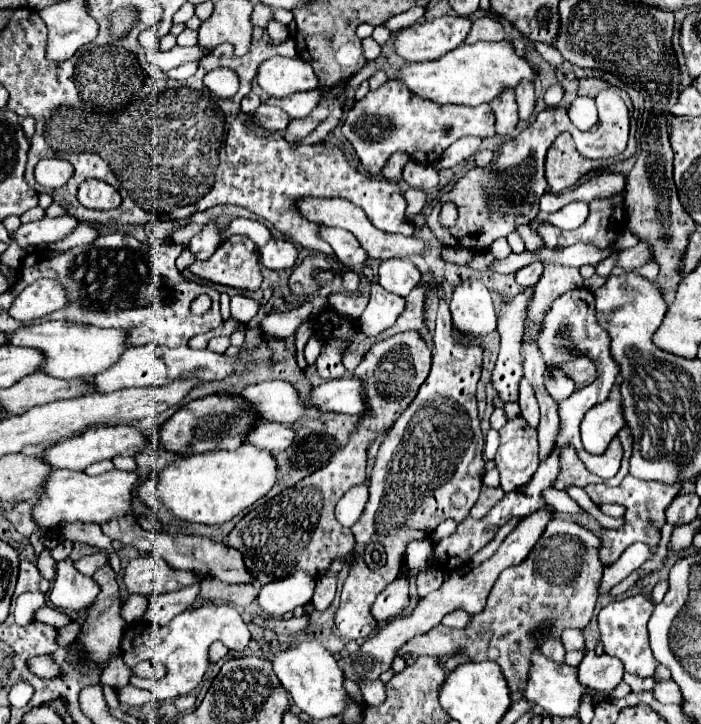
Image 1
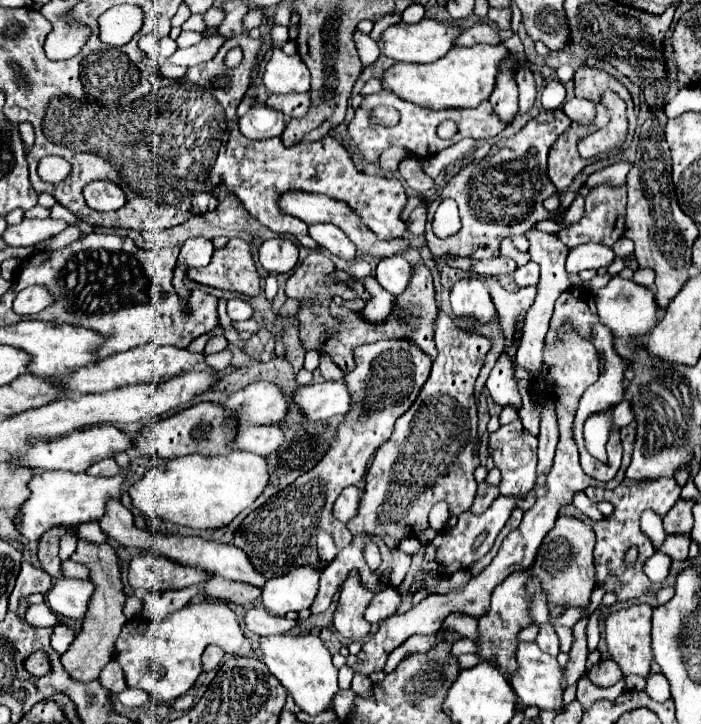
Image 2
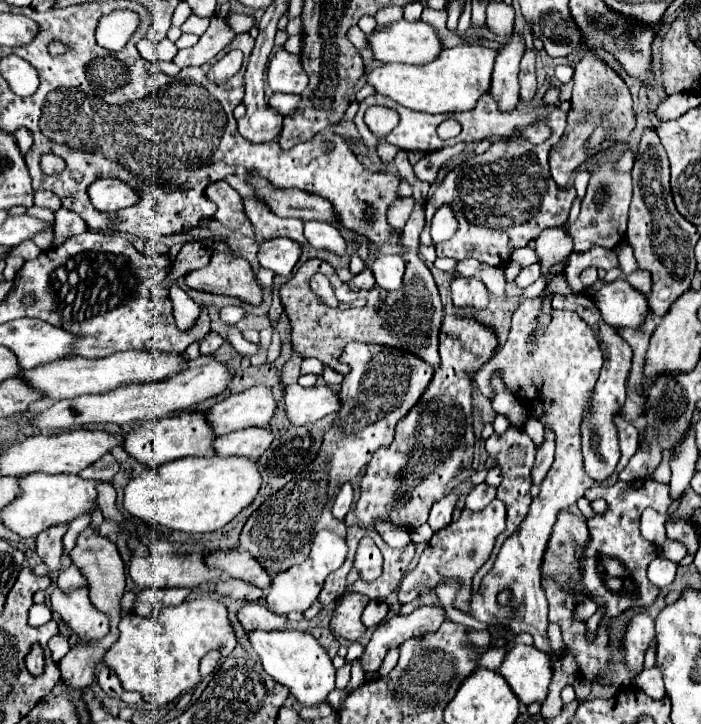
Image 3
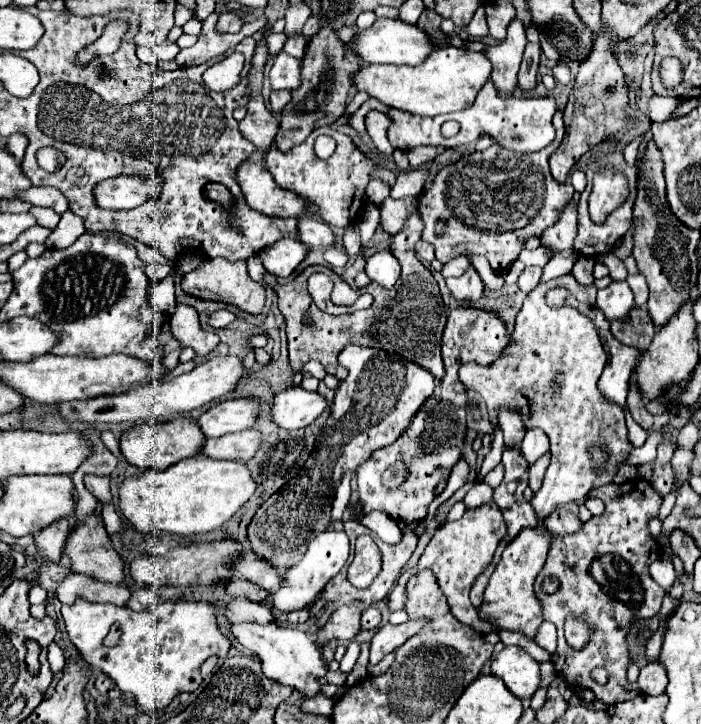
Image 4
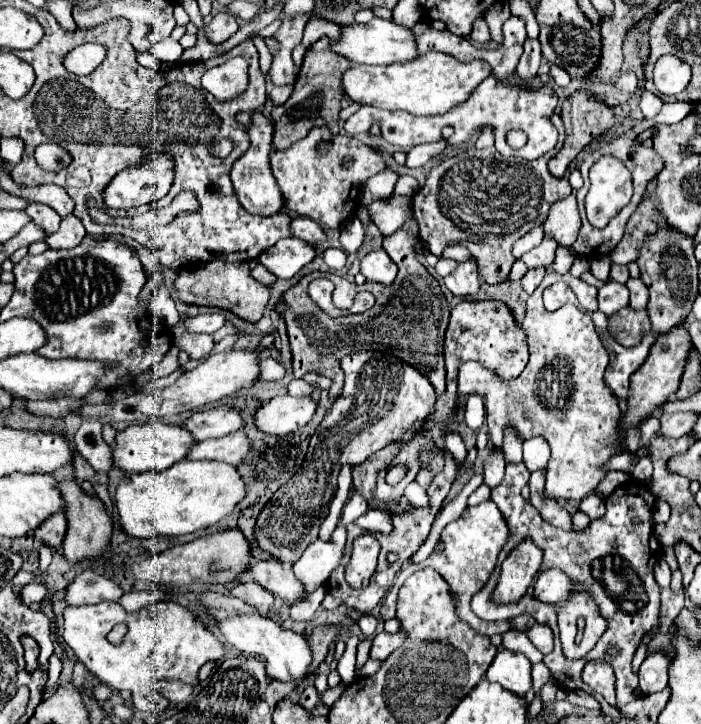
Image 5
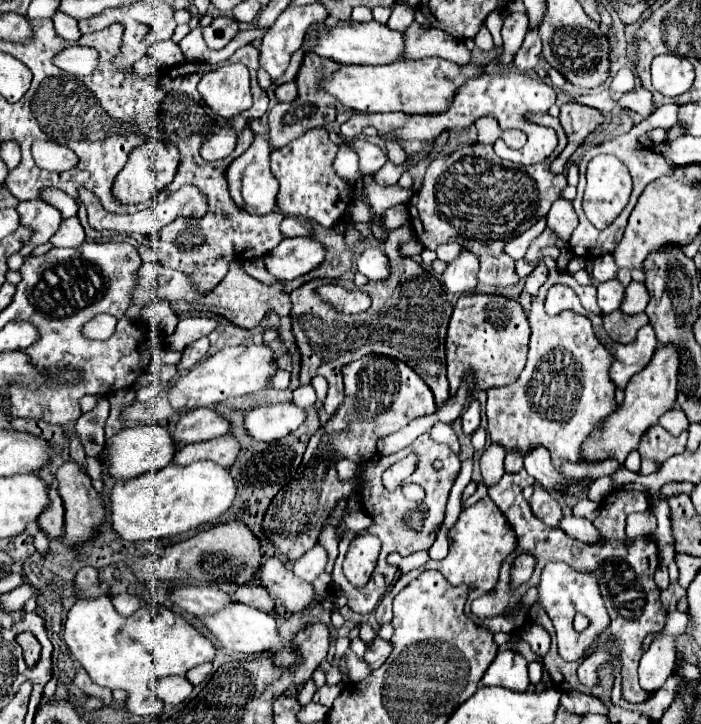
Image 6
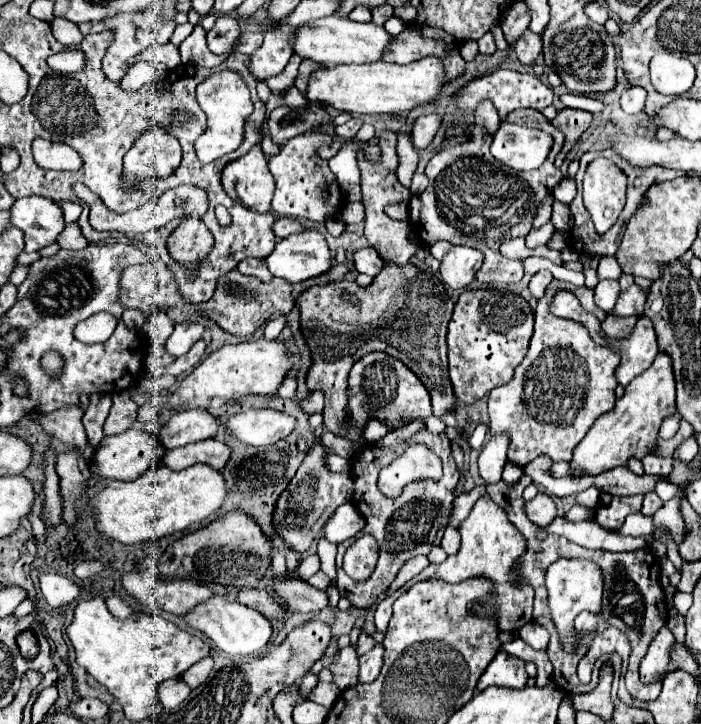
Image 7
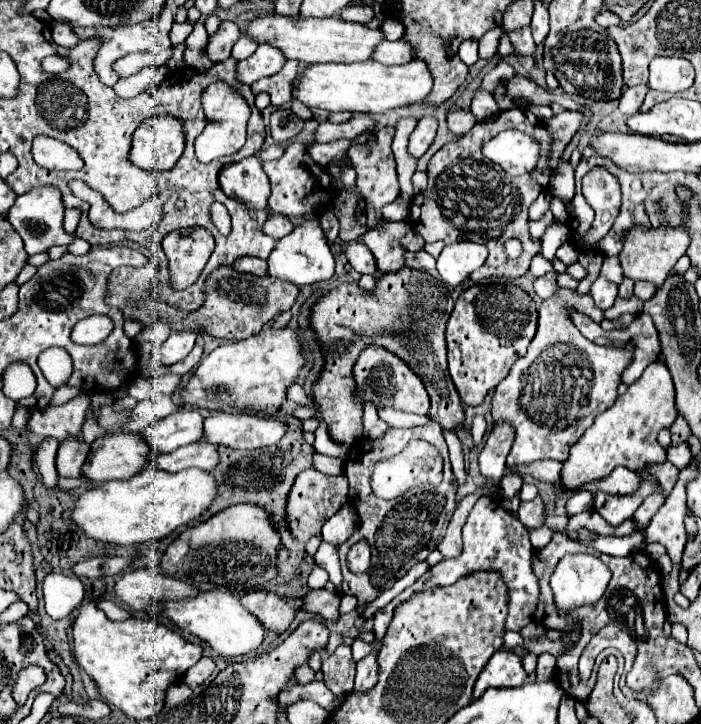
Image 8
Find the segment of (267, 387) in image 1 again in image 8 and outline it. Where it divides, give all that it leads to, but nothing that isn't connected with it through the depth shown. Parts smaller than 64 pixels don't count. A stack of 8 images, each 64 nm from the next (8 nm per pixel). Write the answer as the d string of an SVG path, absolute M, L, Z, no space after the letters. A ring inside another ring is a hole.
M178 410L142 432L152 452L172 452L180 446L200 442L204 436L204 416L200 410Z

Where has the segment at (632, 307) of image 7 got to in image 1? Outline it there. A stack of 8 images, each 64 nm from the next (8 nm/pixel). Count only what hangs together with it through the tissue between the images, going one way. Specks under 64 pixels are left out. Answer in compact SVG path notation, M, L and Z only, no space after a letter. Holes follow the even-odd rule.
M650 260L650 262L646 262L640 270L640 276L644 276L644 278L648 278L648 280L656 280L658 278L658 272L660 272L660 264L656 264L654 260Z

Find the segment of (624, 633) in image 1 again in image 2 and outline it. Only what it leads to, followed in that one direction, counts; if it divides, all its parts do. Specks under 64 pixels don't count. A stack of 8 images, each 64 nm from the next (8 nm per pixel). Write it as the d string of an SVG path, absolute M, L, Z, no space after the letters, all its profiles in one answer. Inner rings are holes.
M634 604L630 608L614 610L606 618L604 632L606 632L608 654L620 664L624 676L638 674L646 678L650 674L650 666L654 664L654 656L650 650L650 618L652 618L650 604Z

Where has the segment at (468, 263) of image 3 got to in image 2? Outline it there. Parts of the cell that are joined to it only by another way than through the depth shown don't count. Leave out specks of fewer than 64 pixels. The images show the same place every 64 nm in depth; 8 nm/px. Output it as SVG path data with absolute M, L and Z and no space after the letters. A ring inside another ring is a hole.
M492 258L492 260L478 260L472 266L472 272L484 274L484 276L500 276L500 274L512 274L518 268L518 264L512 258Z

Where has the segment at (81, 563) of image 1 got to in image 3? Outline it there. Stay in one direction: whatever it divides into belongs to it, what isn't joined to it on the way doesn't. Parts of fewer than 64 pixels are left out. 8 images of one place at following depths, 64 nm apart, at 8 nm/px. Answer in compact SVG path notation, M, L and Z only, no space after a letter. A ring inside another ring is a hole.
M72 564L72 566L68 566L66 570L60 572L58 586L64 588L64 590L66 588L76 588L76 586L86 586L86 580L84 580L84 574Z

